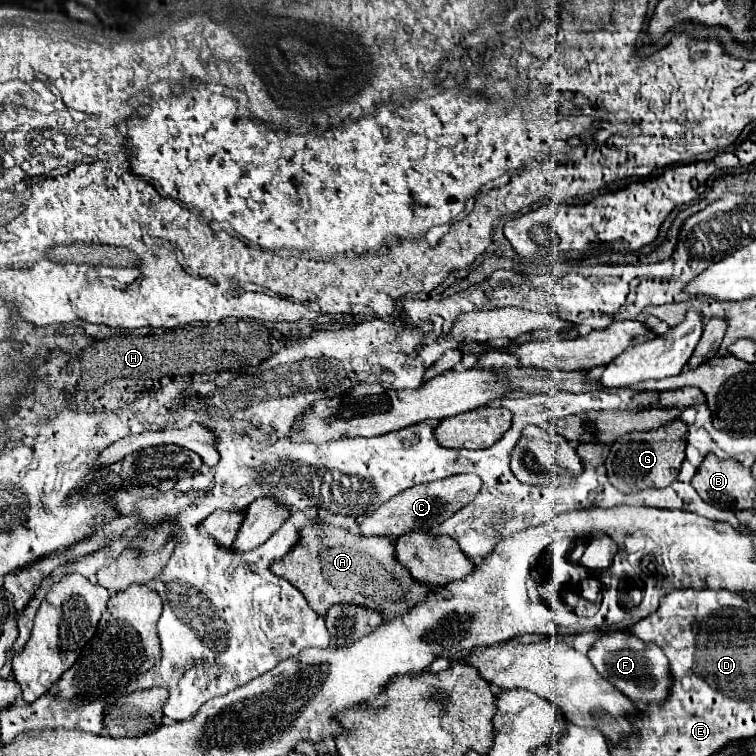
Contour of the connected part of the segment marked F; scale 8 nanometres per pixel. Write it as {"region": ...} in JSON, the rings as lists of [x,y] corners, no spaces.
{"region":[[[614,631],[602,633],[588,651],[588,659],[592,661],[594,669],[610,681],[618,691],[622,691],[634,703],[650,703],[662,701],[668,695],[670,685],[670,669],[666,655],[652,643],[640,641],[630,631]]]}

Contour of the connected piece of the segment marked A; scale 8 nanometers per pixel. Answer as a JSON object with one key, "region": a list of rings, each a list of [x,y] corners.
{"region":[[[328,523],[302,527],[296,547],[290,549],[290,555],[274,561],[270,571],[302,591],[310,607],[320,615],[326,615],[332,603],[356,603],[382,611],[384,621],[388,621],[420,603],[430,591],[426,585],[414,581],[394,559],[394,543],[388,537],[356,535],[344,527]]]}

